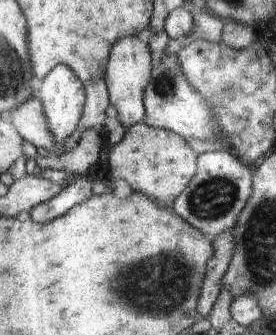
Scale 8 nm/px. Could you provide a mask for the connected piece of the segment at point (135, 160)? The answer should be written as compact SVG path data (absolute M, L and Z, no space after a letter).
M143 122L132 125L110 152L110 173L128 182L134 192L141 192L162 205L172 205L197 173L197 155L176 133L152 128Z

